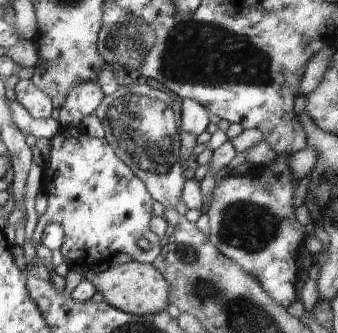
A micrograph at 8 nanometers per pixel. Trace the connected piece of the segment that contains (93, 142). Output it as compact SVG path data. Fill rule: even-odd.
M78 127L60 128L50 139L50 157L46 168L43 168L42 188L46 191L47 207L39 217L33 233L33 241L41 244L42 232L46 224L60 224L64 229L64 242L59 248L64 260L70 260L76 266L94 269L102 262L110 262L114 254L128 254L132 261L153 263L160 254L162 238L154 234L149 227L154 200L144 182L115 153L113 146L104 138L88 136L88 133ZM146 238L152 247L144 250L138 245L138 240Z

